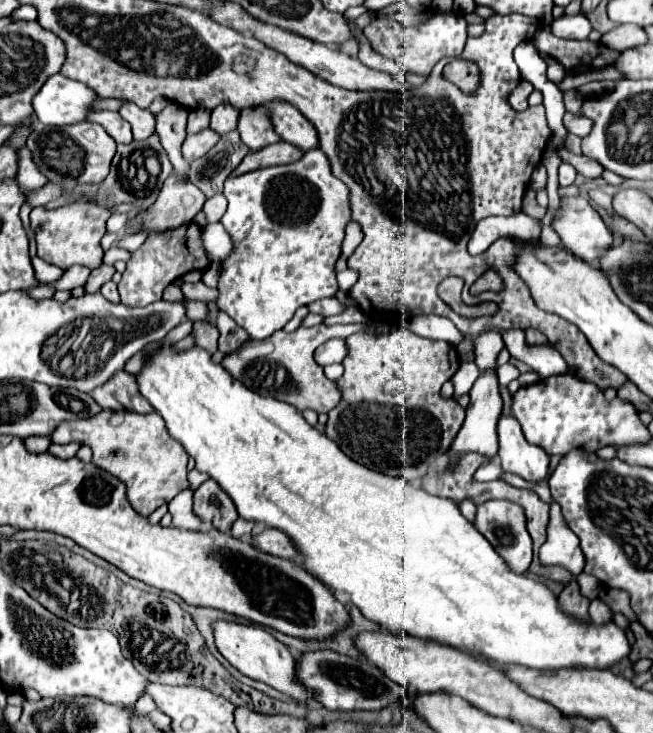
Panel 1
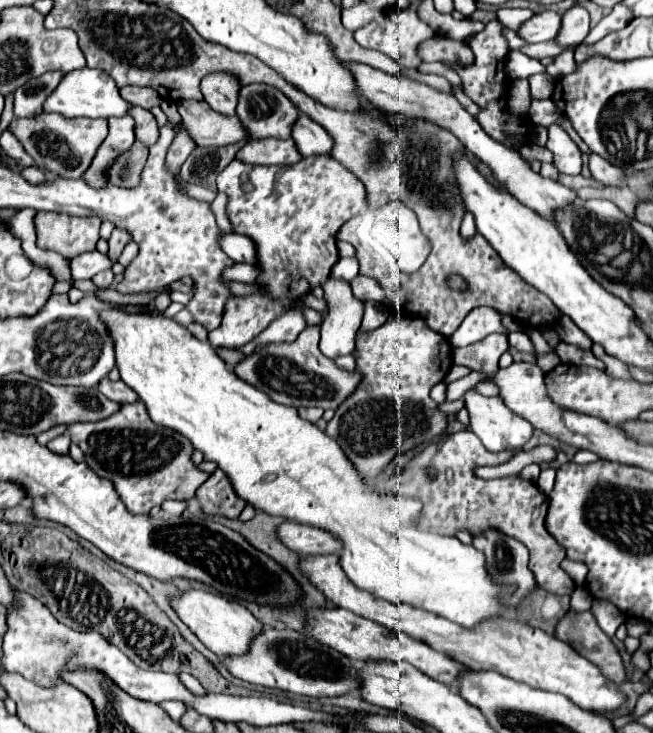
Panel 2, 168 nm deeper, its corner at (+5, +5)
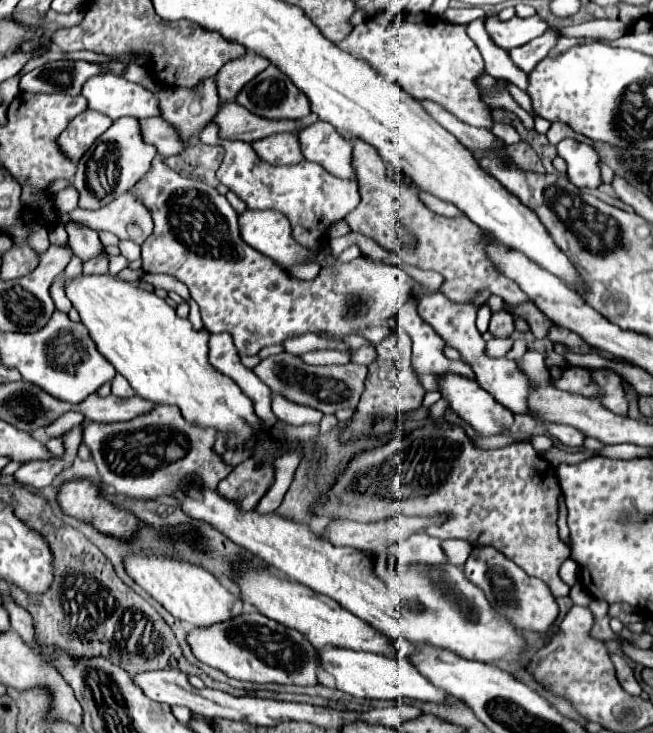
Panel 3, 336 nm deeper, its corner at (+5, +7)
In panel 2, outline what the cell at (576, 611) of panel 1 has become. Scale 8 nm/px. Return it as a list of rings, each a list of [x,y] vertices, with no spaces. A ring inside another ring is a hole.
[[[568,610],[558,620],[554,636],[576,648],[578,654],[596,664],[610,680],[620,684],[626,680],[618,650],[612,640],[600,630],[592,612]]]

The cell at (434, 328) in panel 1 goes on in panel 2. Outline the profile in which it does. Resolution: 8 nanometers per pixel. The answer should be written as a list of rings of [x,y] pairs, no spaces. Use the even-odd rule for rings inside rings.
[[[488,334],[480,342],[474,342],[456,352],[454,362],[468,366],[476,372],[496,374],[498,372],[498,358],[508,350],[508,340],[504,334]]]

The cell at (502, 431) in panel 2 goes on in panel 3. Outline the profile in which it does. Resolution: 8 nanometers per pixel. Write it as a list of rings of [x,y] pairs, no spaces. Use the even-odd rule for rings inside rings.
[[[444,374],[438,382],[438,392],[462,420],[484,436],[500,434],[514,422],[514,414],[508,408],[502,408],[490,392],[464,376]]]

